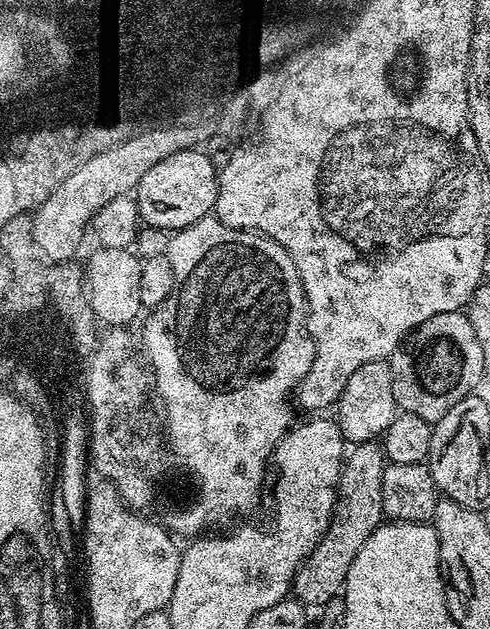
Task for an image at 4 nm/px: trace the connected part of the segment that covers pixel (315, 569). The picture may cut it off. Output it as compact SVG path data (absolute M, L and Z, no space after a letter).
M365 440L363 444L353 445L345 453L342 461L342 471L338 474L338 500L334 503L334 513L330 519L328 530L322 535L322 540L312 550L310 557L303 562L294 575L292 592L297 599L301 600L307 606L313 604L329 605L332 598L342 596L348 570L352 562L356 562L356 554L368 542L368 538L378 528L384 520L384 470L388 461L382 445L378 440Z

